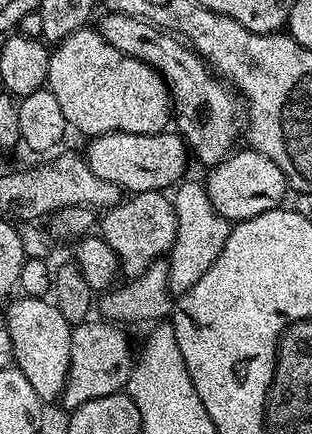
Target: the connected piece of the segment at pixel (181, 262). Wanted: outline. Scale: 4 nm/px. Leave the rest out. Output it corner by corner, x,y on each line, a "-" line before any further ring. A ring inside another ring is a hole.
191,178
181,181
173,189
172,199
176,210
176,238
168,253
170,262
171,293
187,292
204,274
208,274
208,266
220,258
220,250
224,250
224,242
228,242
231,221
225,220
212,206
205,187

